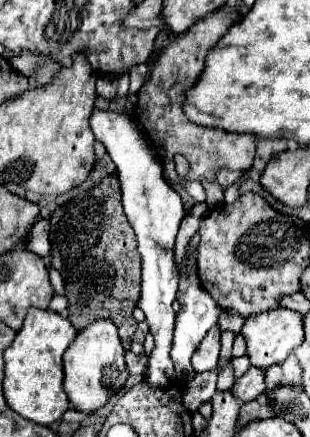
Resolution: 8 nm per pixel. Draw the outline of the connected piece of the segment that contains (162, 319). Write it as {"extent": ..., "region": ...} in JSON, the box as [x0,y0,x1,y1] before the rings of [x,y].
{"extent":[90,111,184,387],"region":[[[94,111],[90,117],[92,131],[100,143],[104,143],[108,155],[112,157],[118,179],[122,187],[122,205],[124,213],[136,233],[138,253],[142,257],[142,283],[140,283],[140,299],[138,307],[144,311],[148,331],[154,337],[154,349],[148,355],[144,381],[150,387],[170,387],[174,383],[174,365],[170,359],[172,349],[172,331],[175,328],[176,313],[172,308],[176,291],[178,291],[178,273],[174,265],[174,241],[184,219],[184,205],[180,195],[164,181],[160,159],[156,159],[156,151],[148,139],[144,139],[144,131],[130,115],[112,113],[112,111]]]}

